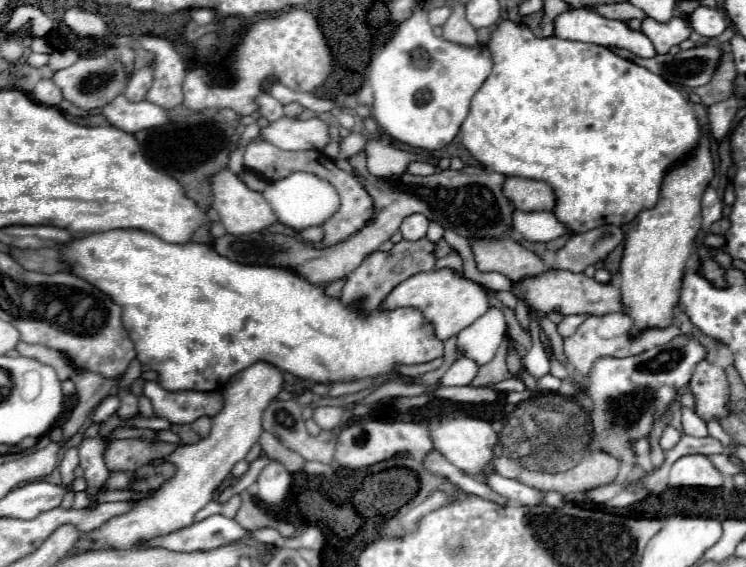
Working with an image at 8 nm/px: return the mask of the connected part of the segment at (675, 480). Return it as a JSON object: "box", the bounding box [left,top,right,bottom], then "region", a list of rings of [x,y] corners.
{"box":[669,455,723,487],"region":[[[687,455],[673,463],[669,473],[671,487],[721,487],[723,475],[705,455]]]}

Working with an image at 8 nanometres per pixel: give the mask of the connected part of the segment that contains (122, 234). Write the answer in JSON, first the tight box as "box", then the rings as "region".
{"box":[63,229,443,391],"region":[[[115,229],[115,231],[105,231],[105,233],[93,233],[89,237],[71,241],[69,245],[63,247],[63,259],[73,265],[73,273],[79,277],[87,279],[91,285],[107,293],[125,313],[125,329],[135,343],[137,351],[137,361],[151,367],[153,371],[159,373],[159,385],[167,391],[207,391],[207,379],[215,375],[219,383],[227,383],[237,371],[247,369],[247,365],[253,365],[255,361],[267,361],[275,365],[281,371],[287,371],[295,377],[313,381],[313,383],[347,383],[347,381],[361,381],[369,377],[379,377],[387,373],[395,373],[397,365],[417,365],[417,363],[427,363],[431,359],[437,359],[443,355],[443,341],[435,337],[435,327],[431,321],[423,317],[419,309],[411,307],[399,307],[399,309],[377,309],[375,313],[365,313],[363,301],[353,301],[353,303],[343,303],[341,299],[333,299],[325,293],[323,285],[311,285],[305,277],[299,277],[295,269],[275,269],[275,265],[239,265],[239,261],[227,261],[227,257],[219,257],[211,245],[205,243],[165,243],[159,237],[137,231],[137,229]]]}

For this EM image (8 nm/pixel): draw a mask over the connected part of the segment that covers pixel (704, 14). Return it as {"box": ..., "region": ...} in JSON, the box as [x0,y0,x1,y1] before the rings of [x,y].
{"box":[689,5,725,39],"region":[[[699,5],[691,15],[689,15],[689,21],[693,25],[693,29],[703,35],[703,37],[709,37],[709,39],[715,39],[719,37],[723,31],[725,31],[725,21],[723,21],[723,15],[715,9],[709,9],[709,7],[703,7]]]}

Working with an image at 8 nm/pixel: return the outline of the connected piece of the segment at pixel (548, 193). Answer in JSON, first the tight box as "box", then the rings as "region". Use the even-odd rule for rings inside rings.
{"box":[503,177,555,213],"region":[[[507,177],[507,181],[503,183],[503,193],[513,201],[515,209],[525,213],[555,209],[555,191],[543,181]]]}

